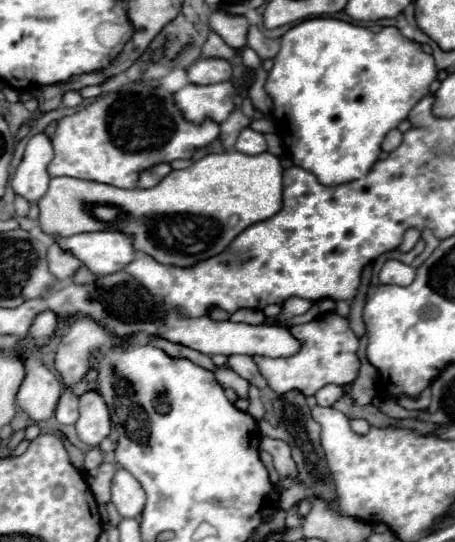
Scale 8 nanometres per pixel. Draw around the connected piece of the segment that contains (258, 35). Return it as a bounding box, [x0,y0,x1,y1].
[248,25,278,59]

